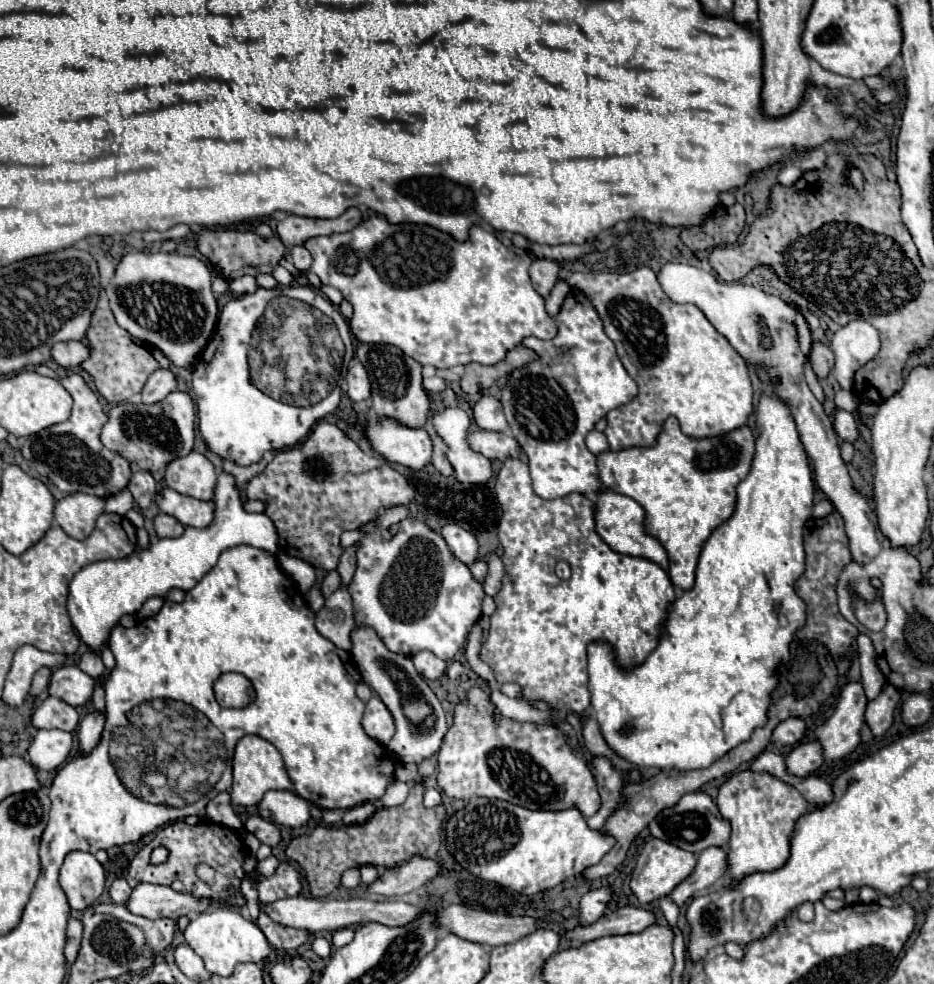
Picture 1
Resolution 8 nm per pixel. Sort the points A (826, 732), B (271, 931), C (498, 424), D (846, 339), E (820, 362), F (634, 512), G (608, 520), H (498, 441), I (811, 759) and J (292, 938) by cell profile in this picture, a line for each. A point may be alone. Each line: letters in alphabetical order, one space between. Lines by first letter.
A
B J
C
D
E
F G
H
I

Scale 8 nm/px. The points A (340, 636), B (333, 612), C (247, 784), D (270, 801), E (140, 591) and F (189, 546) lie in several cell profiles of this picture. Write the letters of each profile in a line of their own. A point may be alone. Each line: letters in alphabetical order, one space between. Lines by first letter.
A B
C
D
E F

